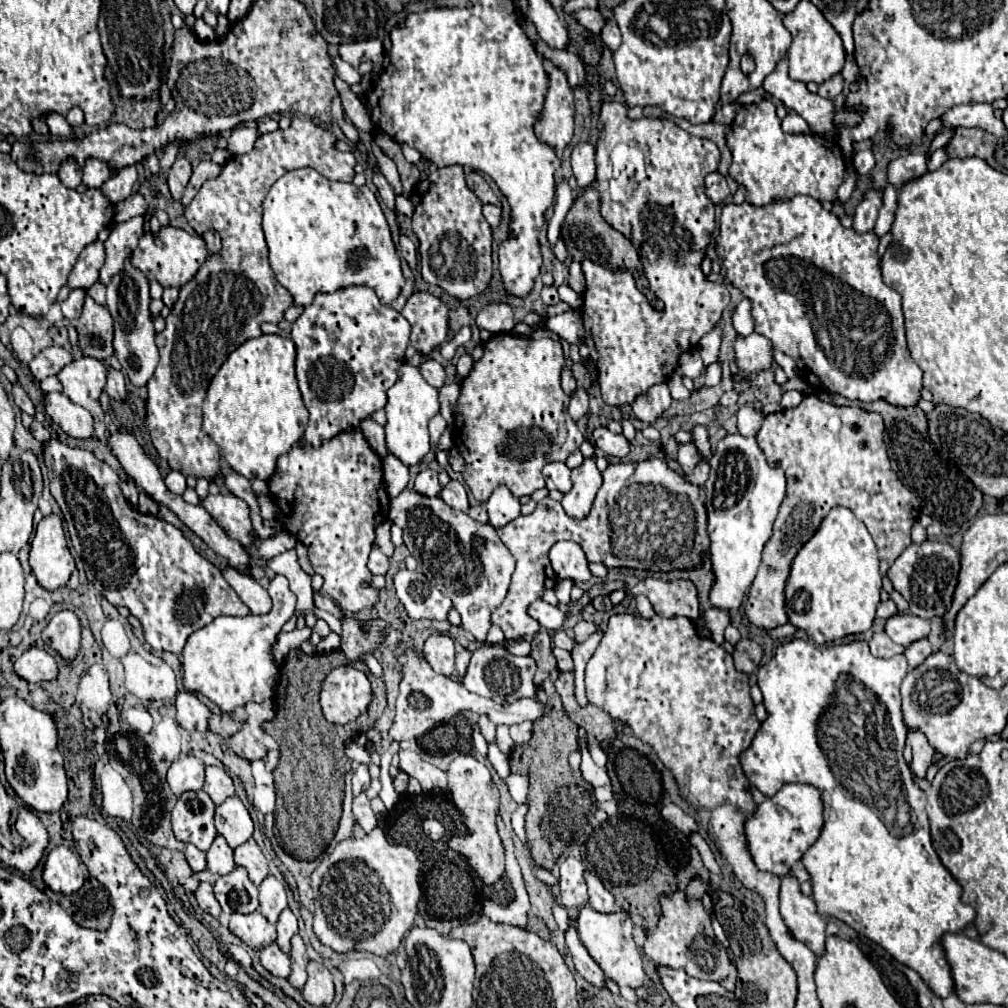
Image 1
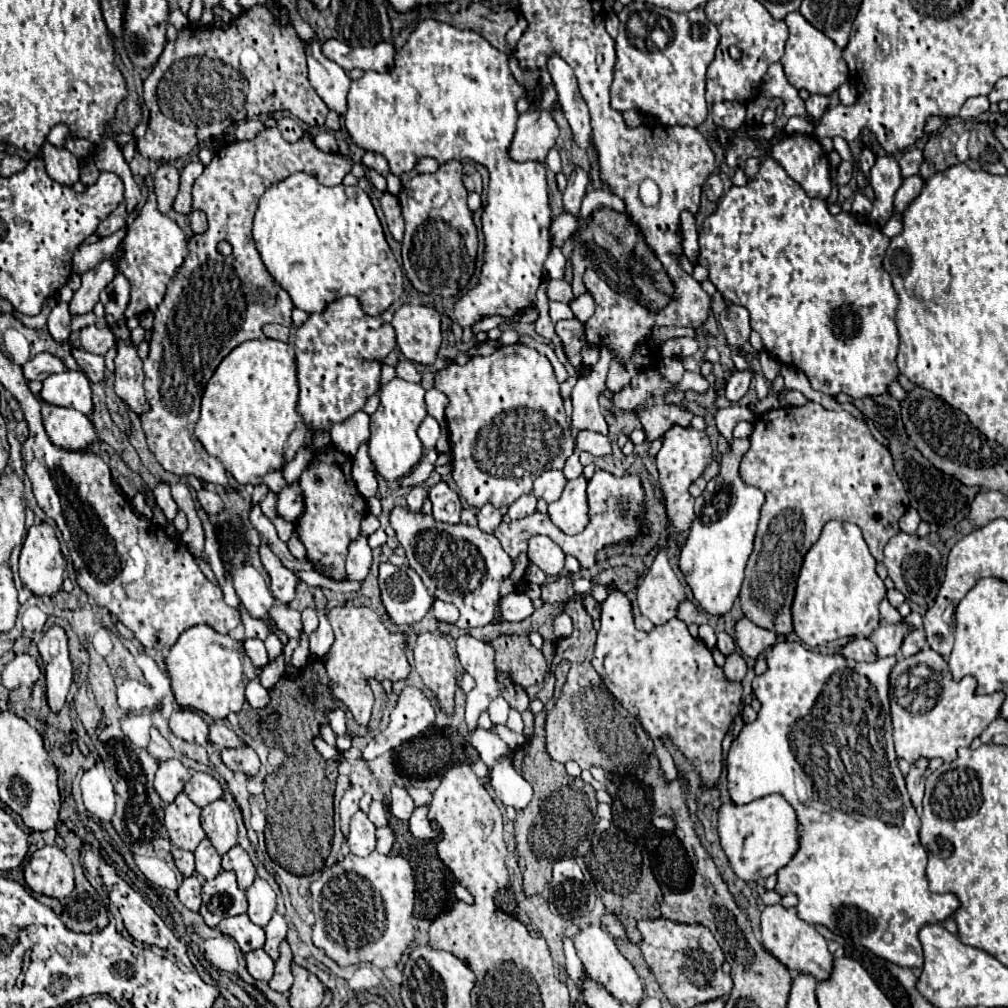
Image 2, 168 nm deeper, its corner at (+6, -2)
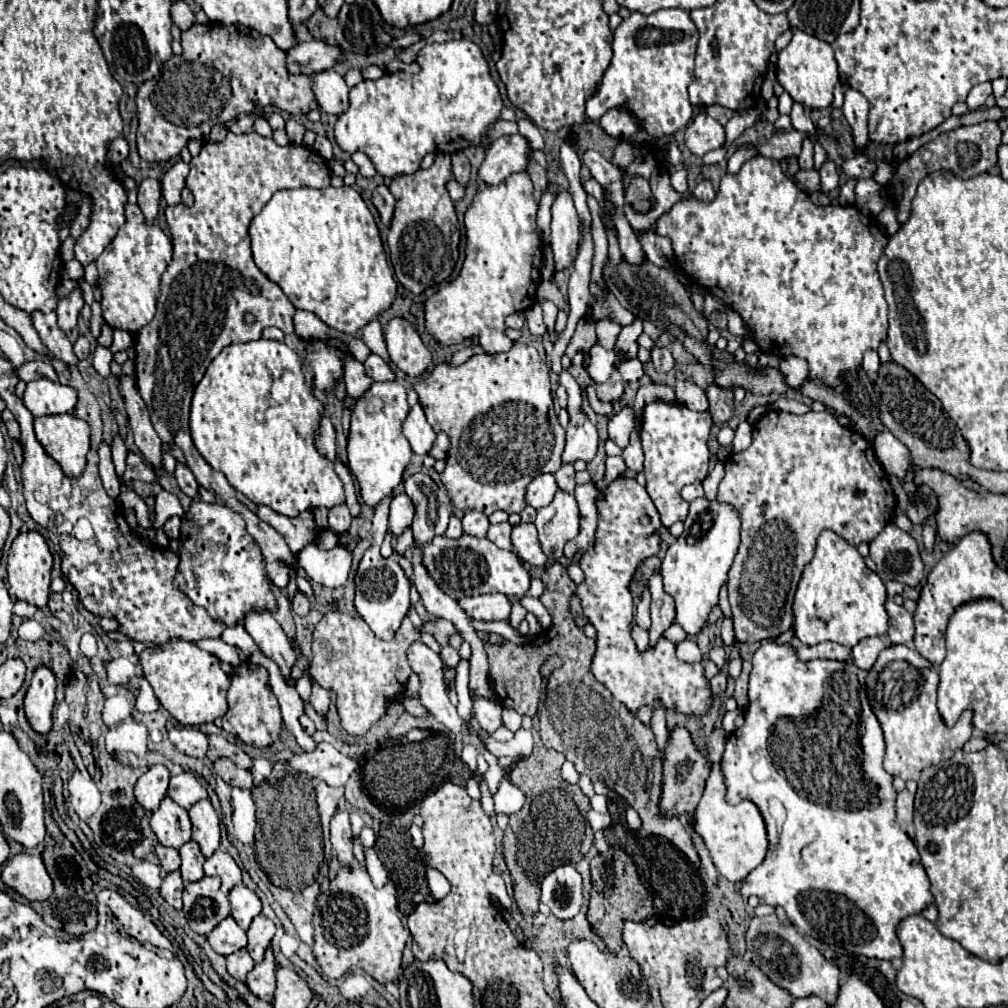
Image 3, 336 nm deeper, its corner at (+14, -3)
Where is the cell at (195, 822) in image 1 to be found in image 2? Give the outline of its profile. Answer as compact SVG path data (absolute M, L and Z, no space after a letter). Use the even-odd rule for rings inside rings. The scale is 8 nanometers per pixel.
M179 793L175 801L165 807L165 829L173 845L185 851L195 851L199 841L205 839L199 815L201 809L185 793Z

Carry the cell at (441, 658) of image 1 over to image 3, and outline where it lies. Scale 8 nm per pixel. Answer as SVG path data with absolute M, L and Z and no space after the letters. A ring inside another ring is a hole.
M415 642L409 646L407 658L409 658L409 666L419 676L417 696L421 700L423 708L429 712L431 718L435 718L437 722L441 722L448 729L453 730L457 739L453 743L453 749L460 757L463 747L461 734L463 722L447 696L447 688L445 688L445 680L443 680L443 662L441 662L439 654L435 654L425 644Z

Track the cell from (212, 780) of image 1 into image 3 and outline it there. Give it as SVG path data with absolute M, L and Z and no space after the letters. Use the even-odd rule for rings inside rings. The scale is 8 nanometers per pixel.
M183 772L183 774L171 778L167 796L173 798L179 806L183 806L183 808L189 810L195 802L207 798L207 790L205 790L205 786L195 778L193 772Z

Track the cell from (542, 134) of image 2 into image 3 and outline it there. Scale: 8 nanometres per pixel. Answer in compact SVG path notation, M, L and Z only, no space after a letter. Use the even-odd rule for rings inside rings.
M519 132L497 138L495 142L491 142L485 160L479 168L479 182L499 184L507 176L527 170L529 152L529 140Z

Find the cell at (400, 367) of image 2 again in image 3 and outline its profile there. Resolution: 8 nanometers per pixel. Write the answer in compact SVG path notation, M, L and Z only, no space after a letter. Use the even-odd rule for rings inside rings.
M371 354L365 362L365 368L367 368L367 374L377 380L377 382L387 382L387 380L395 380L395 372L391 370L391 366L379 358L377 354Z

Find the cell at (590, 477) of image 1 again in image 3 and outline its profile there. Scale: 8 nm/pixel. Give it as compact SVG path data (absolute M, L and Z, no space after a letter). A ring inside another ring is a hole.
M557 490L553 502L537 510L535 526L547 558L551 562L559 562L563 558L565 542L579 534L579 508L575 496Z

